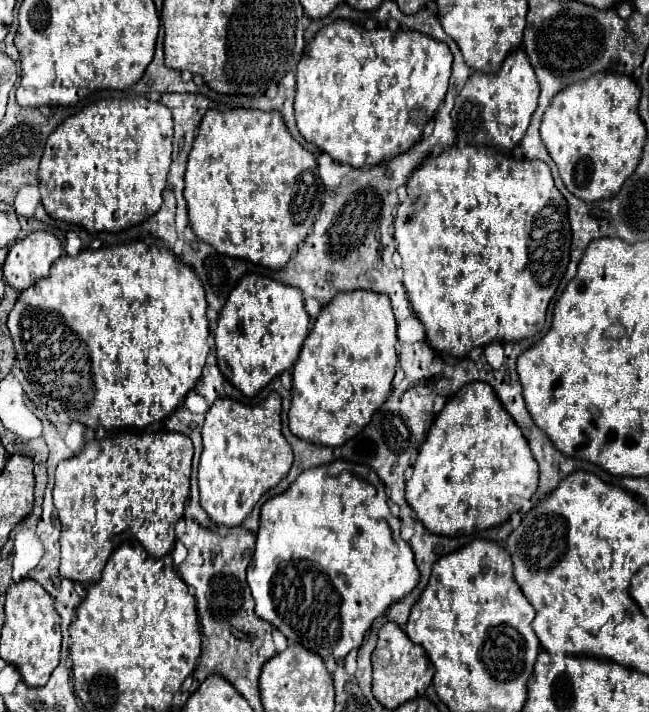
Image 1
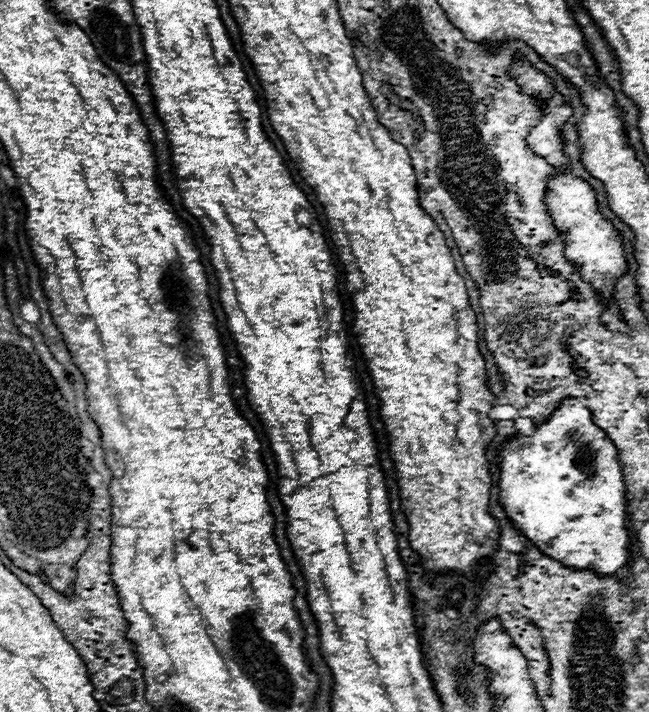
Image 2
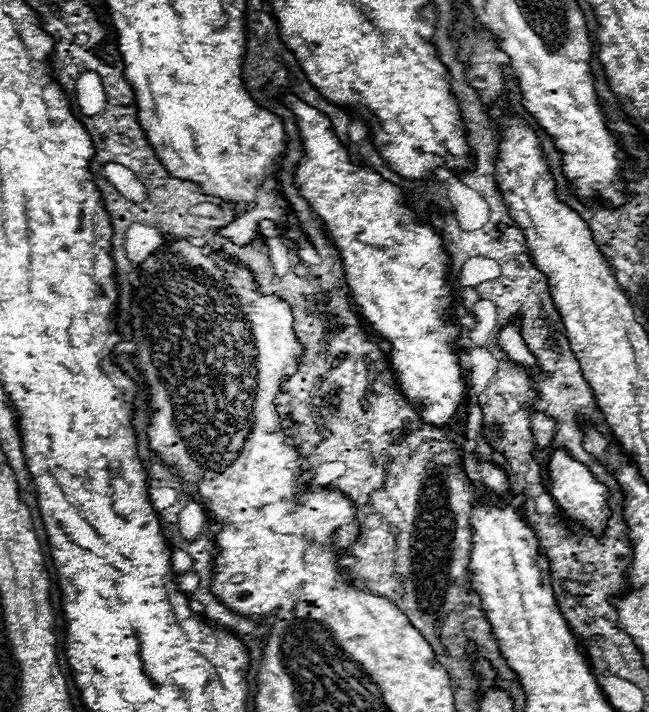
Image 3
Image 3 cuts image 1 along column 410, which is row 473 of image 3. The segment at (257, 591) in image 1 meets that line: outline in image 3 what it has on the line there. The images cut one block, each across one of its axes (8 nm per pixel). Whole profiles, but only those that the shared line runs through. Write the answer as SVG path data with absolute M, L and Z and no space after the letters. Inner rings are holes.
M558 450L554 458L550 460L550 486L552 486L550 490L552 498L556 500L556 504L562 508L562 512L568 518L580 520L584 526L592 530L594 536L600 536L604 532L606 520L610 518L610 508L606 508L608 488L600 484L584 464L574 462L572 458L568 458L564 450Z

